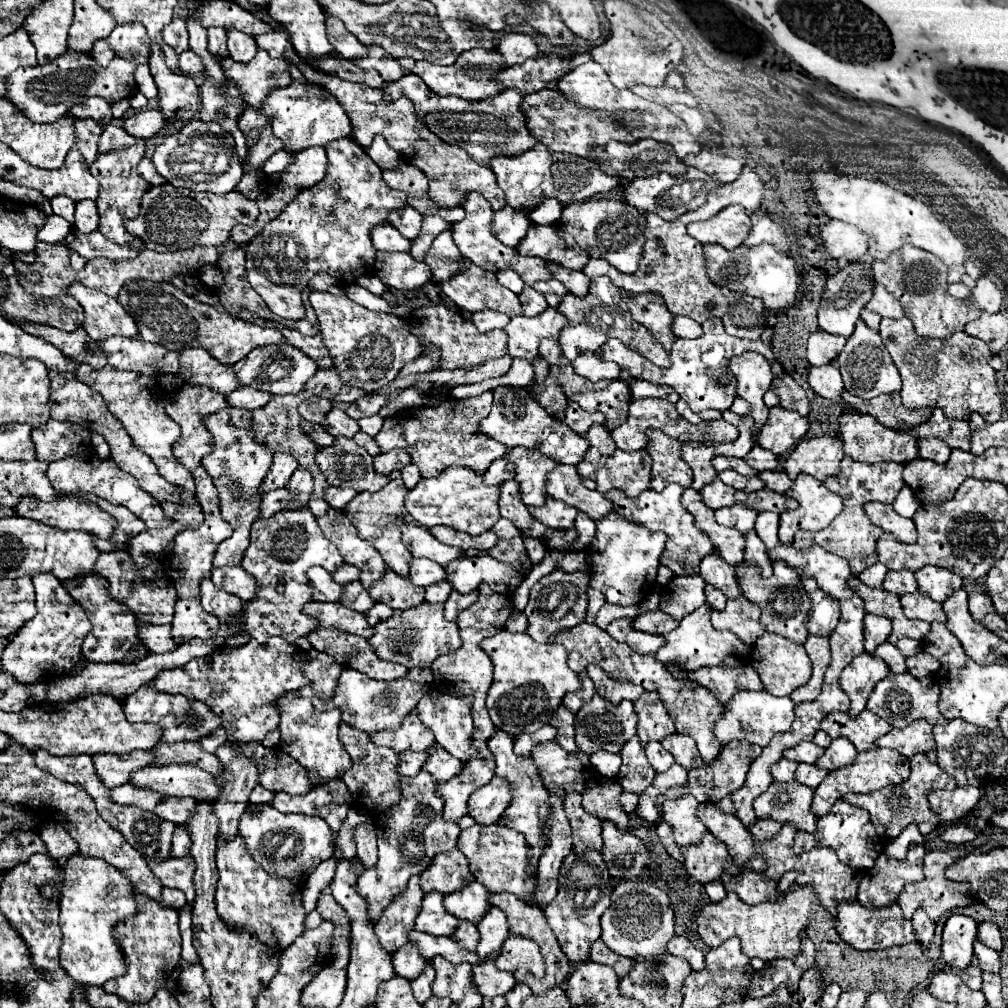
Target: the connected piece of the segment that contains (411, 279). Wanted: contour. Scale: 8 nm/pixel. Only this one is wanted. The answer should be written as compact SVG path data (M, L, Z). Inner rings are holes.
M378 252L376 276L396 290L414 290L432 280L428 264L412 260L406 252Z

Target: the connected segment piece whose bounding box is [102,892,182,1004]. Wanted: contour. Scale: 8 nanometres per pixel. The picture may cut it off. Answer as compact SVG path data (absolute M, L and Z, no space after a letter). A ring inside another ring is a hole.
M140 892L134 894L134 900L138 904L136 914L122 920L114 934L118 940L120 950L124 952L124 962L128 966L128 972L124 976L108 980L102 988L110 994L120 996L128 1004L136 1002L148 1002L154 998L156 990L164 986L164 980L168 980L168 972L180 962L180 930L178 930L178 912L172 908L148 908L150 902L154 902L150 896L140 896Z

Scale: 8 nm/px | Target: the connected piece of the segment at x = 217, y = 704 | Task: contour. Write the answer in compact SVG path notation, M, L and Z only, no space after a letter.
M270 638L266 644L250 640L246 646L230 650L218 648L208 656L190 660L184 668L160 672L150 686L166 694L182 694L204 702L222 720L222 728L230 742L262 742L270 730L278 728L280 714L274 702L290 690L298 690L308 680L300 670L304 664L304 650L286 642L284 638Z

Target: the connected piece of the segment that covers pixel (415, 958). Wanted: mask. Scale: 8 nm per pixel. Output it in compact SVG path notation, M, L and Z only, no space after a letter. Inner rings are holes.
M408 942L392 954L392 964L394 964L396 976L414 980L416 976L420 976L420 972L424 970L424 964L428 962L424 962L424 958L420 958L420 954L416 952L416 944Z

